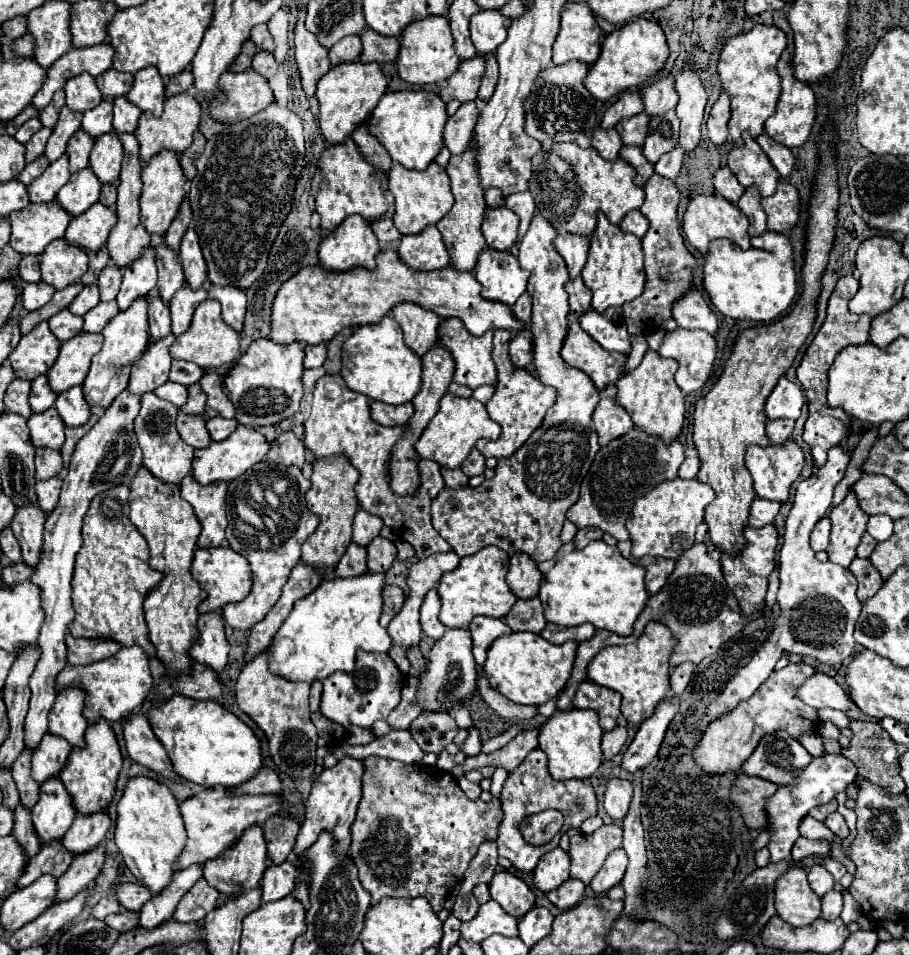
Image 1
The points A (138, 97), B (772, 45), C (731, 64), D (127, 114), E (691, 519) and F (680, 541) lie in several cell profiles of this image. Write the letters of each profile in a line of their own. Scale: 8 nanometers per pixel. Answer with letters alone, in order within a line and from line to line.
A
B C
D
E F

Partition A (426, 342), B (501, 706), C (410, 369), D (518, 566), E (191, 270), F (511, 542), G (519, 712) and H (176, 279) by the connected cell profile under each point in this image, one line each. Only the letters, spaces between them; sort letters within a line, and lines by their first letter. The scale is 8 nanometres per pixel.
A
B G
C
D
E
F
H

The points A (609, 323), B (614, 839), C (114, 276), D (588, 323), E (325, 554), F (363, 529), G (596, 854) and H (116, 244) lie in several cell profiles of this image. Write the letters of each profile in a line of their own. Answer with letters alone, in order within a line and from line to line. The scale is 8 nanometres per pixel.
A D
B G
C
E
F
H

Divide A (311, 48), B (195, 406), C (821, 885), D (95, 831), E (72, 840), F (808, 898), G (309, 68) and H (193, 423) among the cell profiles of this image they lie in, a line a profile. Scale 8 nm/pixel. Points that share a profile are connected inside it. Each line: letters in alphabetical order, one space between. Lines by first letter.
A G
B
C
D E
F
H

